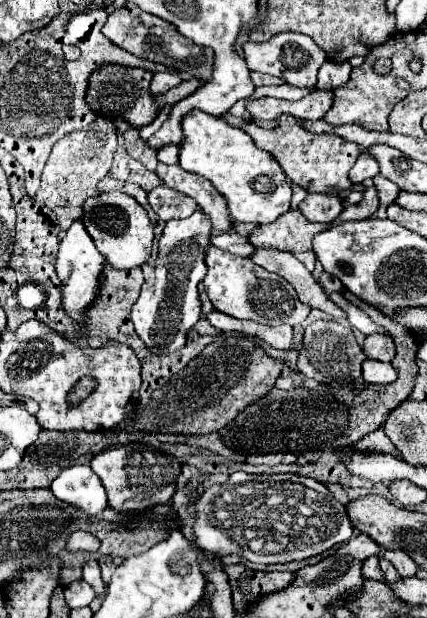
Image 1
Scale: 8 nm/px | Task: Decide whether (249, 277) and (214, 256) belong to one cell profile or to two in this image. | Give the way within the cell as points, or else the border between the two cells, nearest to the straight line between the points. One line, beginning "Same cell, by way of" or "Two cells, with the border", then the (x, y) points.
Same cell, by way of (232, 264)

